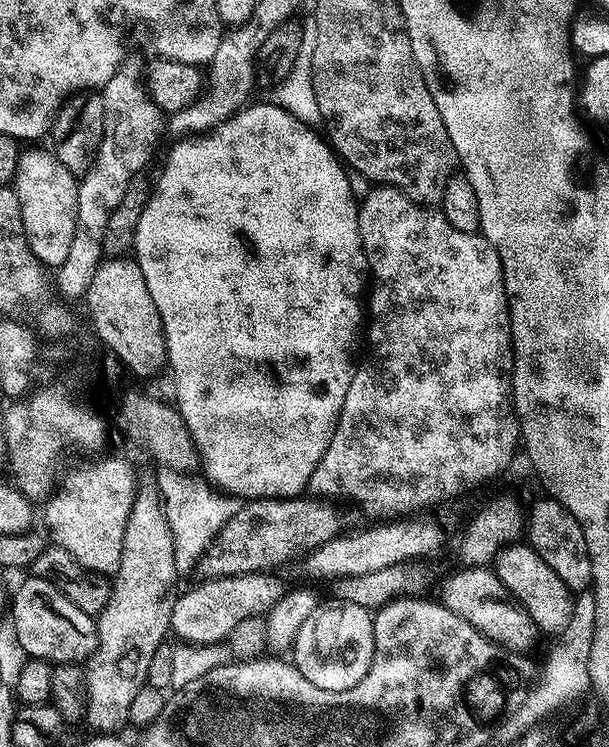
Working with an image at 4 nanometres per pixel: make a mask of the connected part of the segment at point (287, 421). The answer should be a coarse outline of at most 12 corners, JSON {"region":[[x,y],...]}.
{"region":[[249,103],[134,259],[205,477],[305,491],[368,259],[345,165]]}

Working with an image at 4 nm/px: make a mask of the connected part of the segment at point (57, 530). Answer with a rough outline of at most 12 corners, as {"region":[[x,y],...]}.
{"region":[[120,456],[70,469],[43,505],[51,543],[116,573],[136,502]]}

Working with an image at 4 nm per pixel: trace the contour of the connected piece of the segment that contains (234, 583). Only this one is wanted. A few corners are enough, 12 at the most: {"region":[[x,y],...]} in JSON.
{"region":[[260,574],[217,576],[181,591],[171,635],[218,644],[282,593]]}

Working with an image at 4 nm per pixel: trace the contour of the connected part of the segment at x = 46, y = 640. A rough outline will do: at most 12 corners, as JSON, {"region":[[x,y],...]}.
{"region":[[33,575],[10,596],[25,654],[80,664],[96,620]]}

